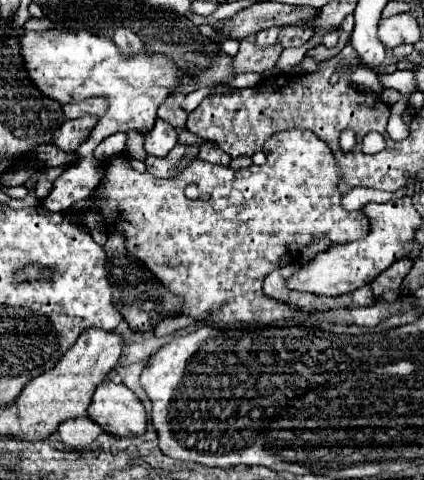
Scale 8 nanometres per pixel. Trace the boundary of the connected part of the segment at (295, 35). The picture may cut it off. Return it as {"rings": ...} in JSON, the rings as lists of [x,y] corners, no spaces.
{"rings":[[[284,26],[280,28],[278,34],[278,44],[282,48],[294,48],[294,46],[304,46],[312,38],[312,30],[304,26]]]}

